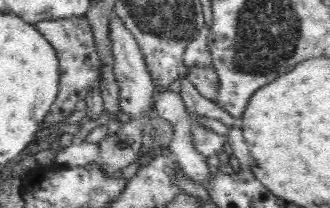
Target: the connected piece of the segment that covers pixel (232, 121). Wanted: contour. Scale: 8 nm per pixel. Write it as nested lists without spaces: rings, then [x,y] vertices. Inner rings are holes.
[[[184,74],[181,75],[179,81],[181,81],[180,94],[182,95],[182,100],[186,105],[187,111],[205,115],[211,117],[211,119],[217,119],[217,121],[221,121],[227,127],[242,127],[241,117],[233,117],[228,111],[217,106],[215,101],[211,101],[211,99],[207,100],[206,97],[203,97],[189,83],[188,79],[184,79]]]

